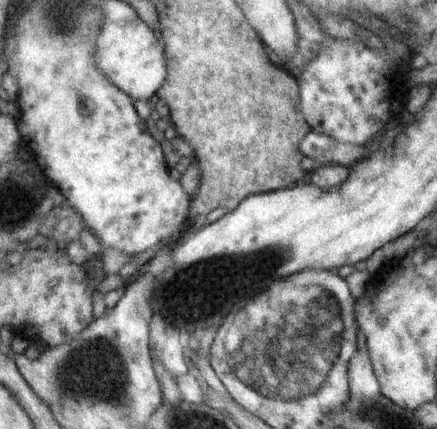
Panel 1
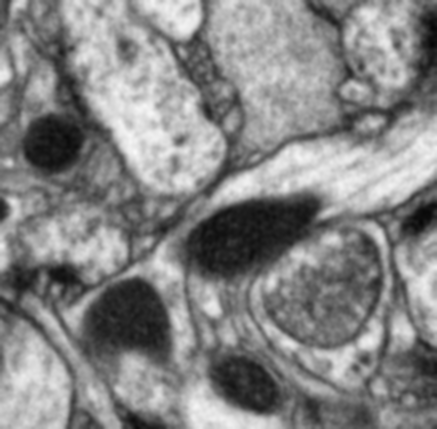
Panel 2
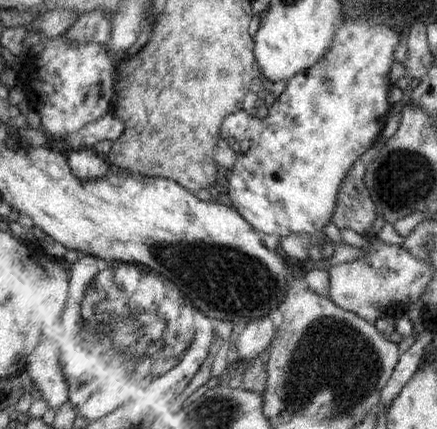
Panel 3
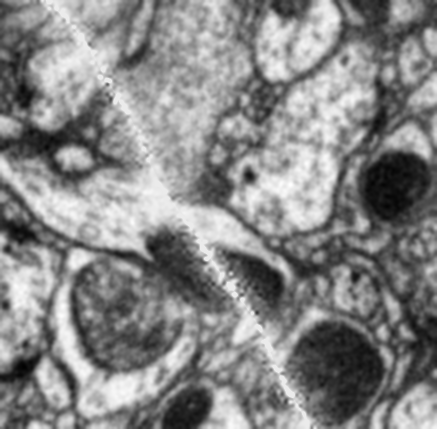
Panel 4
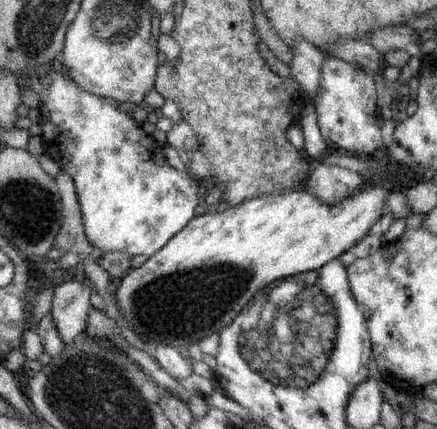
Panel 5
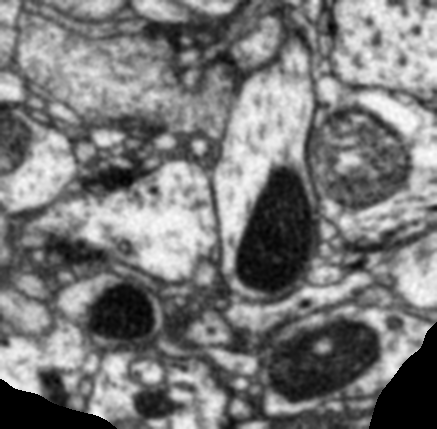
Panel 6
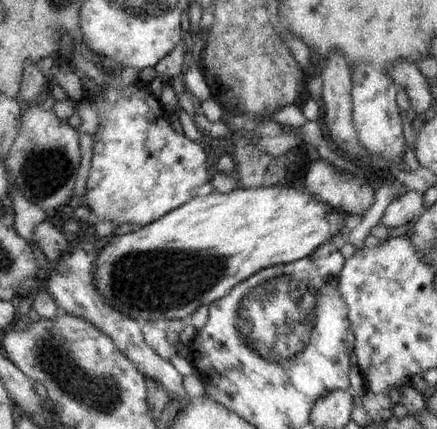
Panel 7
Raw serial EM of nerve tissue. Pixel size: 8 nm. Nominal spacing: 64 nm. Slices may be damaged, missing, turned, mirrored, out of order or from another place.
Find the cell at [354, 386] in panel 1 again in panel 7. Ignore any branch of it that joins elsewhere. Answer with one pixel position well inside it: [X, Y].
[333, 413]

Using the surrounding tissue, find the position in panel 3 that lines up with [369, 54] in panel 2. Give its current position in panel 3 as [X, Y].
[89, 90]

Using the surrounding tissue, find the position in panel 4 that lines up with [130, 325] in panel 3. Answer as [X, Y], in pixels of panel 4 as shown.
[118, 313]

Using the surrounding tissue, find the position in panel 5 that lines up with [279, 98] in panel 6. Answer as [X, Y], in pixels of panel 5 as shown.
[299, 237]

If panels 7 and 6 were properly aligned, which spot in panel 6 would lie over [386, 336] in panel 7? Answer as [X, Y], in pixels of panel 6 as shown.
[420, 66]

